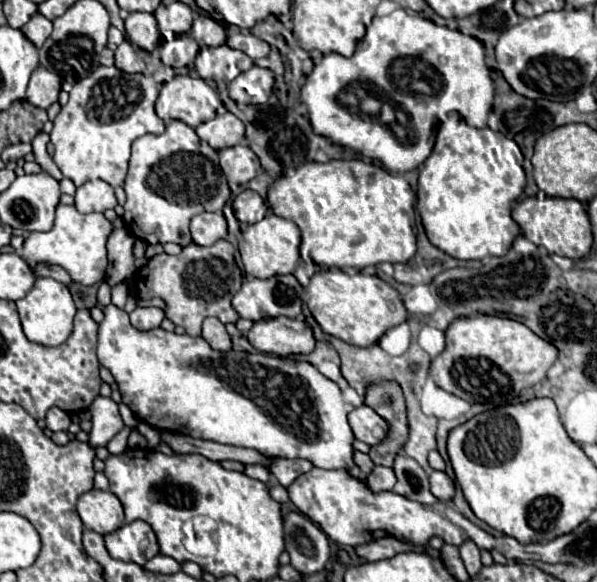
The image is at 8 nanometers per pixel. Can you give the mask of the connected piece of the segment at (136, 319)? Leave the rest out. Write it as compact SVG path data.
M136 308L132 314L130 314L130 322L134 328L138 330L152 330L152 328L158 328L160 322L164 320L164 310L160 308Z

